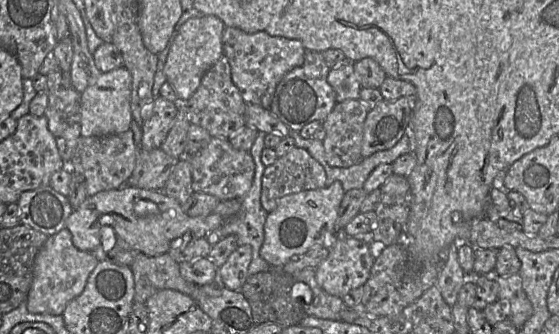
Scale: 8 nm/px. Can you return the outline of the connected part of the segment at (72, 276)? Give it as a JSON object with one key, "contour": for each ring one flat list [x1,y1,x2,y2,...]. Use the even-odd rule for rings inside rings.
{"contour":[[66,228,49,236,35,257,33,280,25,301,29,313,62,315,67,304,84,290,88,277,99,260,90,252,77,249]]}

